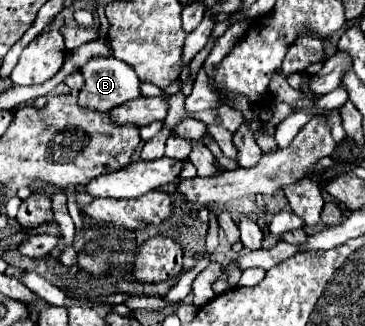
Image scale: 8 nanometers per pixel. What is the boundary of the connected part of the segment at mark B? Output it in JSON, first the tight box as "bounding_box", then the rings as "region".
{"bounding_box":[79,58,139,112],"region":[[[91,58],[85,66],[79,68],[85,84],[79,92],[79,104],[85,108],[97,108],[99,112],[109,112],[127,100],[139,98],[137,74],[125,62],[109,58]]]}

